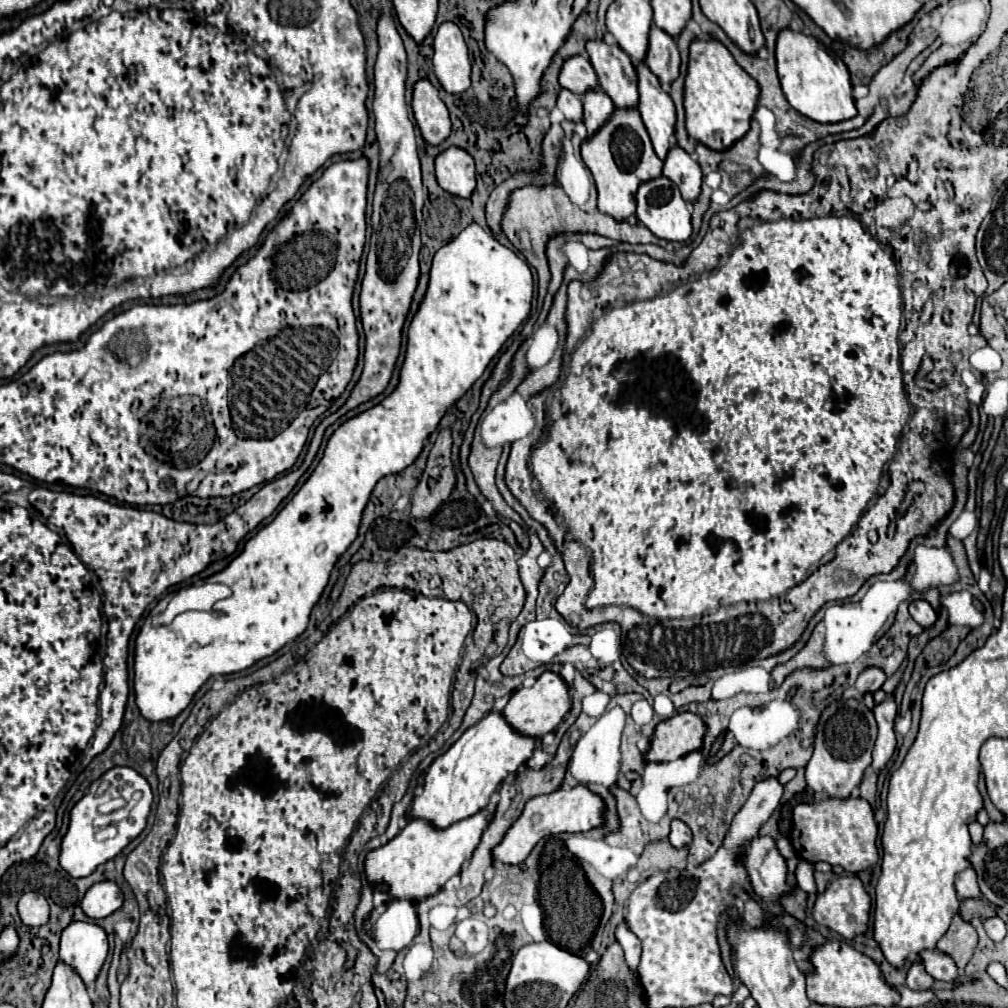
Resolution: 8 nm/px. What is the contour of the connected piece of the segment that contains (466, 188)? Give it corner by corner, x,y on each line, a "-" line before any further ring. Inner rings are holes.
447,147
435,159
439,185
457,197
469,197
475,189
475,161
461,147

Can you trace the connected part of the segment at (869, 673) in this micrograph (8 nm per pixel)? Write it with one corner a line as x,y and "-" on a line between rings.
867,667
867,669
859,675
855,687
859,689
861,695
863,695
865,691
873,691
873,693
875,693
875,691
885,683
885,679
887,679
887,675
885,675
883,669
879,669
879,667

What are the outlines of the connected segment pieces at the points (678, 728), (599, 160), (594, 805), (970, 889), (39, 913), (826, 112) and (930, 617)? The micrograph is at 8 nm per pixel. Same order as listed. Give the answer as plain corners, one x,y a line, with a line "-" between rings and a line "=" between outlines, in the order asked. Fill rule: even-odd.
677,713
661,721
651,737
645,761
675,761
701,747
703,721
693,713
=
615,109
603,127
581,143
581,157
589,171
593,173
595,187
599,193
599,211
607,213
619,221
629,219
635,213
635,191
639,183
655,179
661,175
663,161
655,155
647,129
643,127
641,115
637,109
=
585,785
559,787
553,793
537,795
525,803
519,819
515,819
515,823
507,829
505,837
493,847
493,851
491,851
493,861
511,863
511,865
523,863
541,837
545,837
549,833
565,833
565,831
579,833
579,831
589,831
593,827
599,827
603,823
601,813
603,813
601,797
591,793
=
971,867
961,871
955,877
955,889
957,889
959,899
969,899
969,897
979,897
981,895
981,891
977,887
977,875
975,875
975,871
971,871
=
37,891
23,893
21,899
19,899
17,909
19,909
21,921
29,927
39,927
39,925
47,923
47,919
49,919
49,903
=
781,29
775,43
775,59
781,89
791,107
801,115
821,123
837,123
857,115
845,63
833,51
829,53
827,47
813,35
797,33
793,29
=
915,599
915,601
911,601
911,603
909,603
909,613
911,613
911,617
913,617
921,627
933,625
933,623
935,623
935,617
937,617
935,609
933,609
933,607
929,605
929,601
925,601
925,599

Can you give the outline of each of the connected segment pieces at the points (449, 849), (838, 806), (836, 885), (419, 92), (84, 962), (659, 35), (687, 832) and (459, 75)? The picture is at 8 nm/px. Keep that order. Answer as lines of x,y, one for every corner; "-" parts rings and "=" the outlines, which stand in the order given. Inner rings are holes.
485,809
469,819
453,823
443,831
435,831
427,821
415,819
407,823
407,827
401,829
399,835
393,837
387,845
367,853
365,859
367,881
373,887
383,883
387,887
387,895
393,899
419,901
429,895
435,895
447,883
449,877
461,871
463,861
471,857
471,853
475,851
487,823
489,819
=
863,797
825,799
817,803
801,803
793,809
793,837
791,843
797,855
809,863
825,861
829,865
841,865
847,873
861,873
873,867
877,855
877,821
873,809
=
843,875
817,897
813,917
817,923
837,931
845,939
853,939
867,929
869,911
871,901
859,877
=
419,79
415,83
411,107
421,135
427,143
439,145
451,133
449,111
429,79
=
73,921
61,933
61,961
69,963
85,983
95,981
107,951
107,935
97,923
=
651,25
645,63
659,77
661,83
671,83
679,75
681,59
679,59
675,39
667,35
663,29
659,29
657,25
=
673,819
673,821
671,821
669,843
671,843
673,847
683,847
683,845
689,845
689,843
691,843
691,829
689,829
683,821
=
453,21
439,25
435,35
433,69
447,93
463,93
471,81
471,61
461,29

